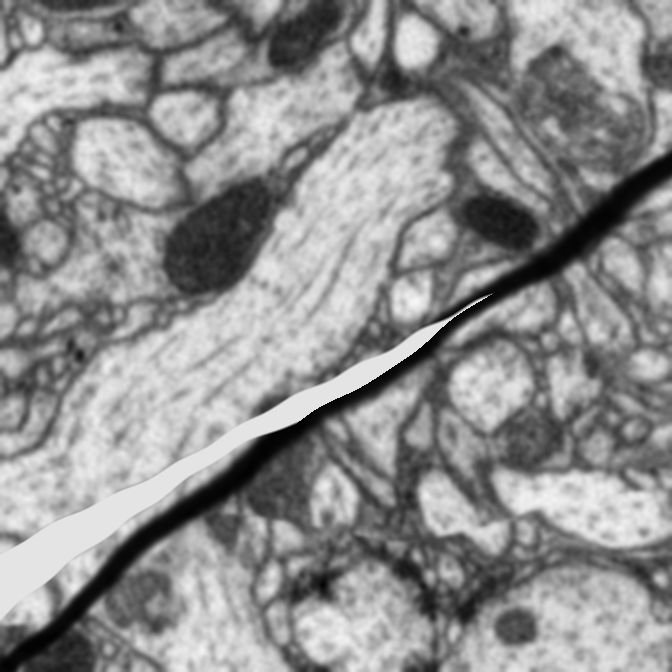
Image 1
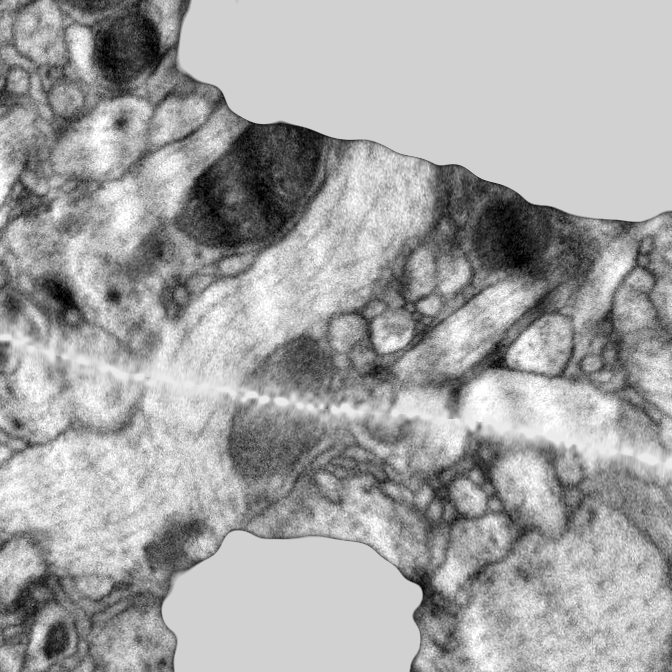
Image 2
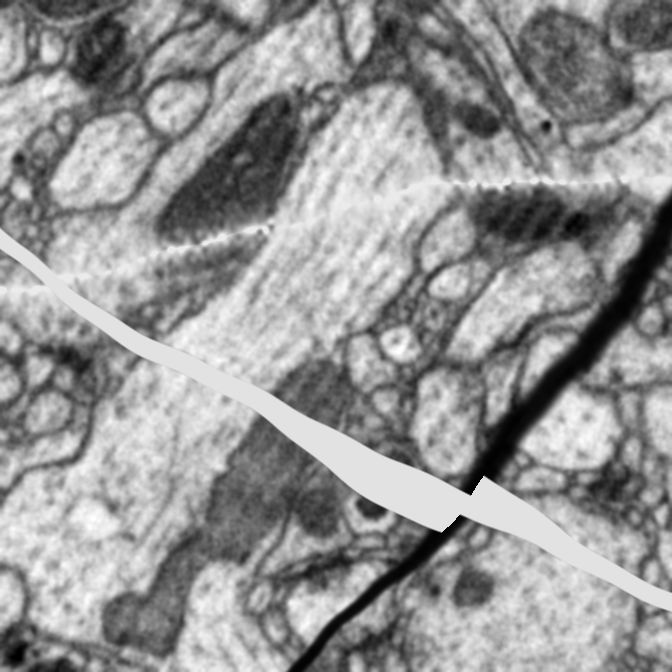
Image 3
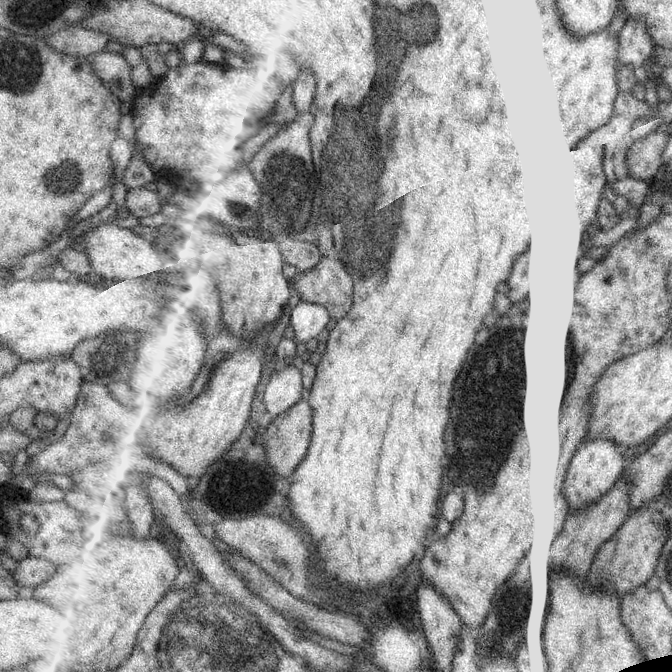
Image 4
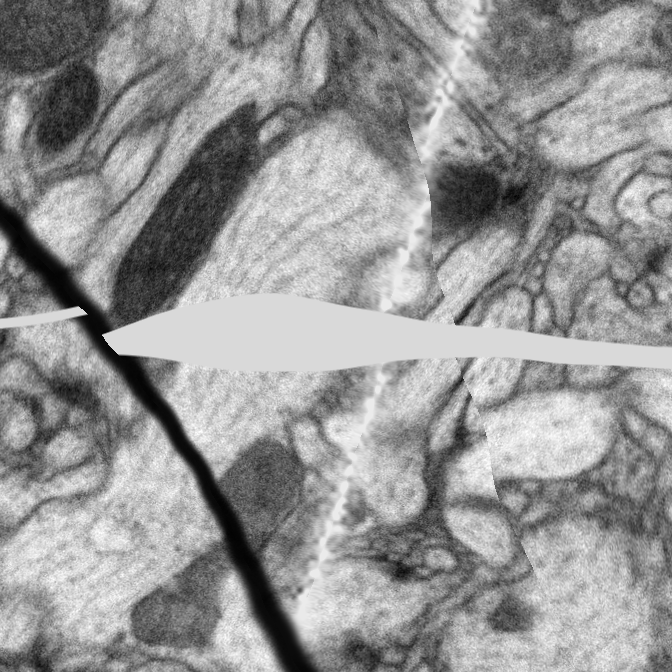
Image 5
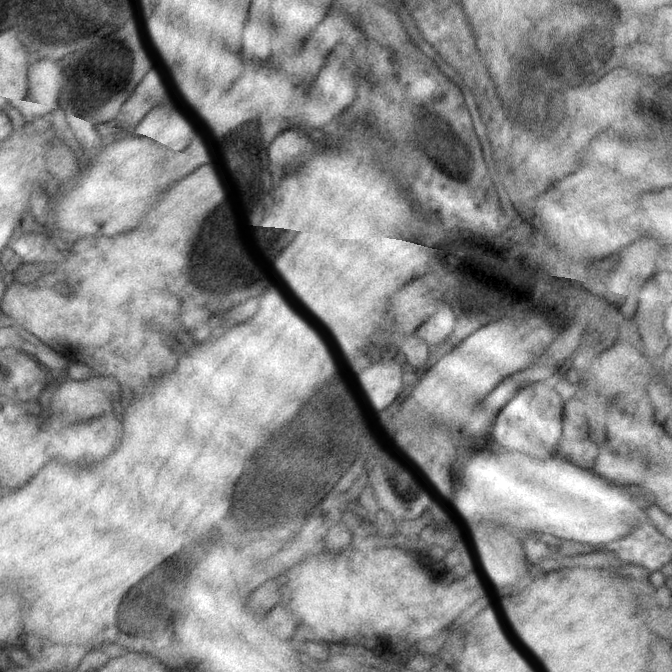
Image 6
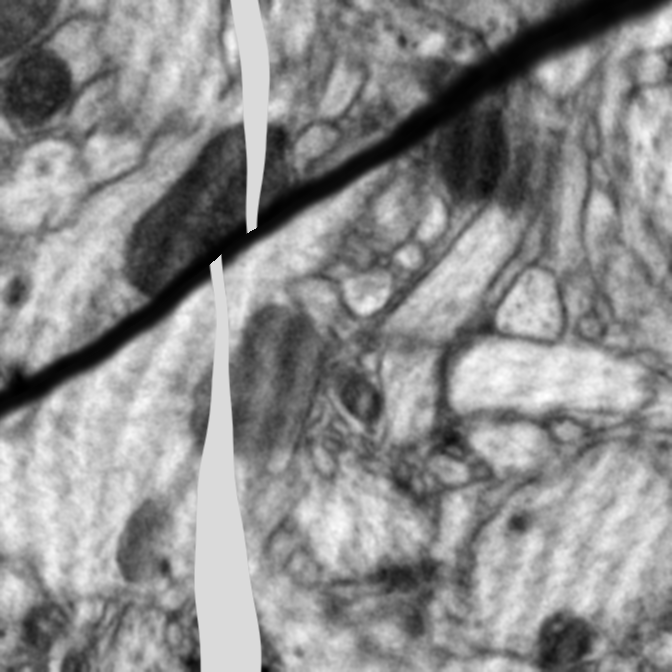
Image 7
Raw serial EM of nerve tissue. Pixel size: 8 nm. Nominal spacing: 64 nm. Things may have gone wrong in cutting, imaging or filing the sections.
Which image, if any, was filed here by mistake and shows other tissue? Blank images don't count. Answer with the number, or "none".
none

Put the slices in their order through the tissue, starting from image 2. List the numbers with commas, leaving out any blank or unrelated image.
2, 7, 6, 5, 3, 4, 1

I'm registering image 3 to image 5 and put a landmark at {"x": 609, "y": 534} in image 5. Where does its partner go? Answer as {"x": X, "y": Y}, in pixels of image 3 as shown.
{"x": 591, "y": 519}

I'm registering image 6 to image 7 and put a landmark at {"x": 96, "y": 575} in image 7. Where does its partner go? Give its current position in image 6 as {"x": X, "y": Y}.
{"x": 84, "y": 625}

